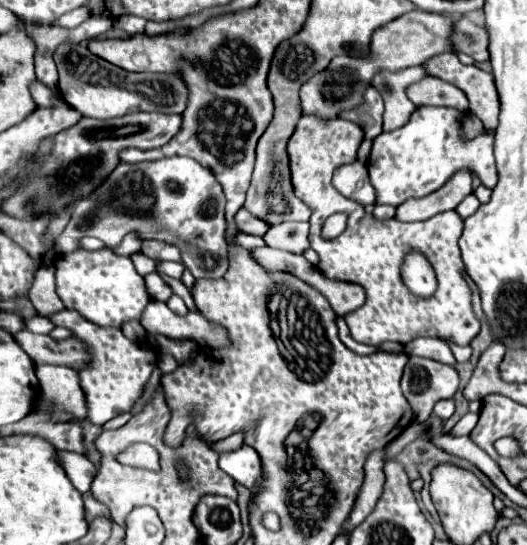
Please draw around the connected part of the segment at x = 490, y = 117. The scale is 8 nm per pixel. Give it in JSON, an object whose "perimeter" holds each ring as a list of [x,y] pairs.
{"perimeter":[[[442,54],[426,60],[422,64],[428,76],[440,78],[456,88],[460,88],[468,102],[470,112],[476,114],[482,122],[486,132],[494,132],[498,126],[498,94],[494,86],[494,76],[480,70],[476,65],[464,65],[456,54]]]}

